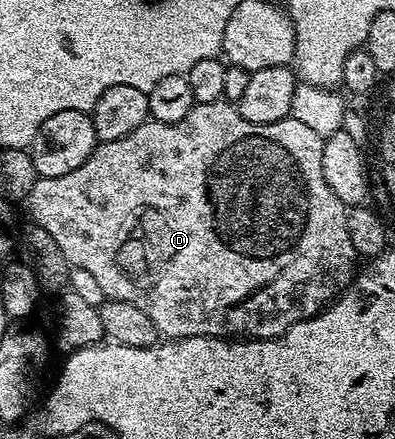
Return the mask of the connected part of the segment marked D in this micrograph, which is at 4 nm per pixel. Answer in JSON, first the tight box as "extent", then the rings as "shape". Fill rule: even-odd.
{"extent":[25,99,357,341],"shape":[[[222,99],[212,105],[197,105],[177,123],[161,123],[147,120],[137,131],[129,131],[121,139],[99,141],[95,150],[81,163],[69,171],[69,175],[56,177],[38,176],[33,189],[26,197],[25,205],[31,208],[31,221],[45,227],[53,235],[57,247],[65,251],[68,266],[89,271],[101,286],[101,291],[112,301],[133,303],[149,315],[155,330],[164,338],[222,337],[224,339],[258,339],[269,341],[279,337],[289,327],[307,321],[323,312],[357,276],[355,261],[357,254],[353,239],[349,239],[348,207],[343,205],[325,181],[322,170],[322,149],[324,138],[305,127],[296,117],[289,116],[277,123],[258,125],[249,123],[232,102]]]}

